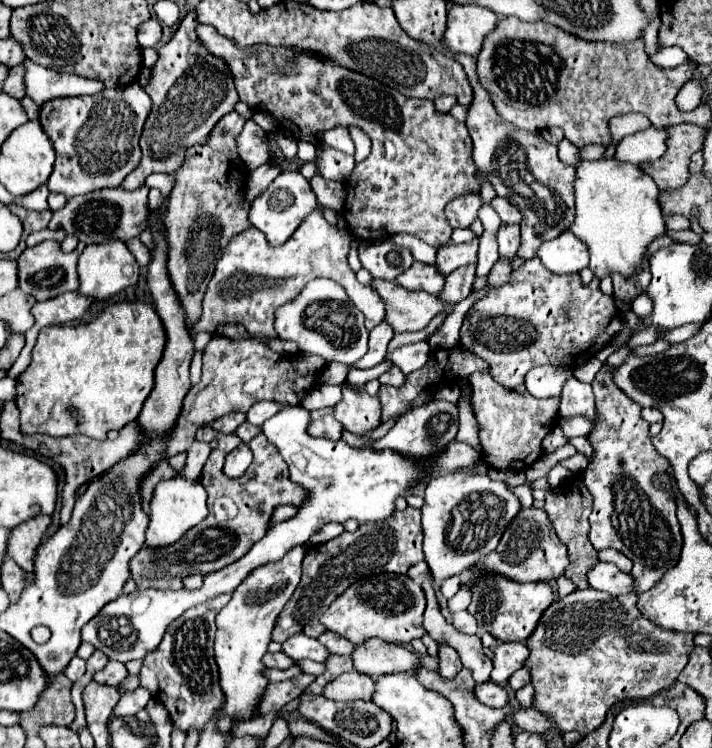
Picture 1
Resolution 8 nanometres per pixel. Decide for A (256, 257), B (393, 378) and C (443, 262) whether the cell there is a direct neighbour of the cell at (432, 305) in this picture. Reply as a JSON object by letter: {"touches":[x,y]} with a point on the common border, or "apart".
{"A":{"touches":[379,298]},"B":"apart","C":"apart"}

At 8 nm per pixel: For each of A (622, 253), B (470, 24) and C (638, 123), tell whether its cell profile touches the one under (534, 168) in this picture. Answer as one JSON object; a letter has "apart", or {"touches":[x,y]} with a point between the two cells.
{"A":{"touches":[574,198]},"B":{"touches":[465,53]},"C":"apart"}

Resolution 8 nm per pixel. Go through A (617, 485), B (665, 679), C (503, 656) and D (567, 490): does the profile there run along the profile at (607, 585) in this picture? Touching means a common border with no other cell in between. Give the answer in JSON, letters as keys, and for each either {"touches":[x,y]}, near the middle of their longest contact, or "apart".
{"A":{"touches":[633,582]},"B":{"touches":[610,593]},"C":"apart","D":{"touches":[589,571]}}

